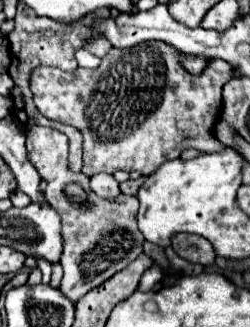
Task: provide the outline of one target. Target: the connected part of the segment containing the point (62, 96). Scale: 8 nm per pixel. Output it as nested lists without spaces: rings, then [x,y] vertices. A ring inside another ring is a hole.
[[[160,41],[142,43],[142,45],[136,45],[136,47],[130,47],[130,49],[110,49],[110,53],[104,57],[102,65],[98,69],[94,69],[94,71],[92,69],[78,69],[76,73],[68,75],[66,71],[52,71],[52,67],[38,67],[38,69],[34,69],[34,73],[30,75],[30,91],[34,93],[34,103],[36,103],[38,111],[44,117],[60,121],[60,123],[66,123],[66,125],[72,125],[72,127],[76,127],[82,133],[82,149],[84,149],[82,173],[86,177],[92,177],[96,173],[112,175],[116,171],[138,171],[142,175],[148,175],[148,173],[154,173],[164,161],[178,159],[180,151],[184,151],[184,149],[198,149],[198,151],[204,151],[204,153],[212,153],[212,151],[222,151],[224,149],[224,145],[212,135],[212,127],[218,121],[218,115],[220,115],[220,109],[222,109],[222,85],[230,81],[232,67],[226,61],[216,59],[216,61],[210,61],[210,65],[204,69],[204,73],[200,77],[194,77],[194,75],[186,73],[180,67],[178,57],[180,57],[180,53],[176,53],[174,47],[170,47],[166,43],[160,43]]]

